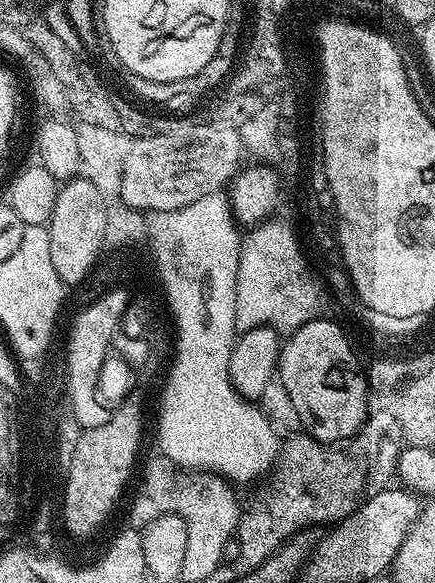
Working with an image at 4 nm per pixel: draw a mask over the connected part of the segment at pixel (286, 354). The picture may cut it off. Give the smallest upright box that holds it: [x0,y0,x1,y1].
[279,317,365,443]

